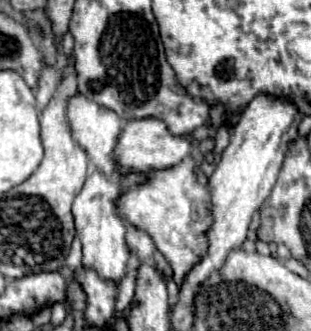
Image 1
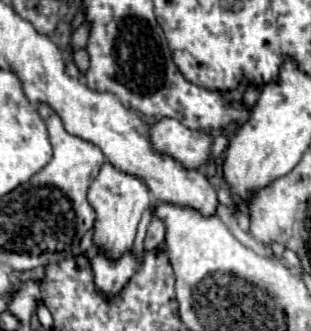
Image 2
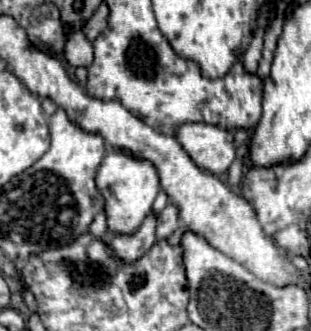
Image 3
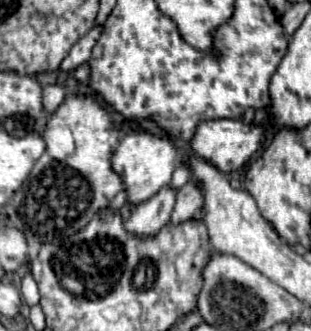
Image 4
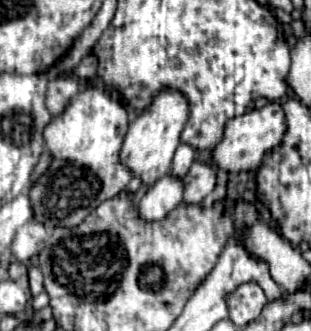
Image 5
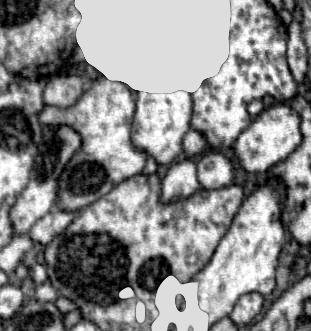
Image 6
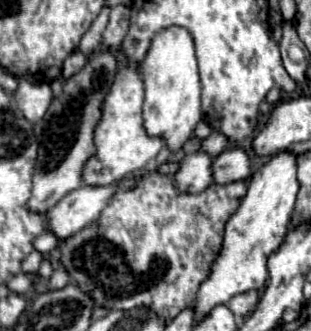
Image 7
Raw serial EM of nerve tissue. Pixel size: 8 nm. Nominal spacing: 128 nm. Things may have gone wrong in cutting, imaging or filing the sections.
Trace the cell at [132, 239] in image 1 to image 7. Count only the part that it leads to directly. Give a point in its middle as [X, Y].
[232, 166]

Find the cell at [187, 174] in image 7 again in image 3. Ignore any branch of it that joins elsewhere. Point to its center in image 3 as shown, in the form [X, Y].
[126, 249]

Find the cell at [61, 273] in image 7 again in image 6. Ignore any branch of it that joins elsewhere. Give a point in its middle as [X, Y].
[45, 293]

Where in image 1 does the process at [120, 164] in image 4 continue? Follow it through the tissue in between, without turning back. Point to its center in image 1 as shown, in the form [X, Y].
[96, 224]

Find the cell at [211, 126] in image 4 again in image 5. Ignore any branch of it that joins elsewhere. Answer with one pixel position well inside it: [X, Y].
[245, 139]

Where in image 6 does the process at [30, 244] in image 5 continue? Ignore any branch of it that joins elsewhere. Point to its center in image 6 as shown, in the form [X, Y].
[55, 223]

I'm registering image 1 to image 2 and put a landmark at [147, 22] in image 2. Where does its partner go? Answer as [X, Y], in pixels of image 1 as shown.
[144, 24]

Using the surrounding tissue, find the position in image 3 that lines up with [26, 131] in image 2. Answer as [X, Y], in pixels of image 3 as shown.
[27, 127]

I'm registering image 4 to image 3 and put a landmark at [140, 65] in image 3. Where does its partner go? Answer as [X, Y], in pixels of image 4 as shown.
[138, 63]

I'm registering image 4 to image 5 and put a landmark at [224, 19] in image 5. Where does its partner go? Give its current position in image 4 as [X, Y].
[225, 10]

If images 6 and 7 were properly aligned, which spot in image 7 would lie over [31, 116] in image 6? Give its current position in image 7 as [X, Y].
[30, 121]

